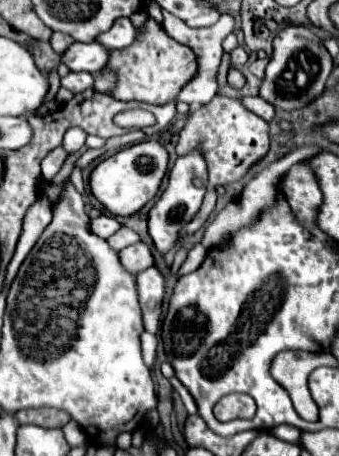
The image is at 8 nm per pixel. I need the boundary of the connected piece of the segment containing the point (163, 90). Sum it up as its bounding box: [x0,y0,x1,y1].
[105,16,199,106]

